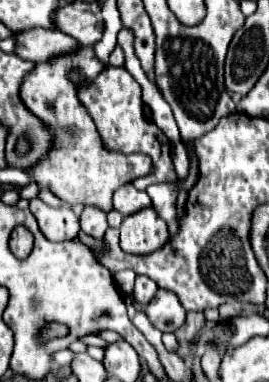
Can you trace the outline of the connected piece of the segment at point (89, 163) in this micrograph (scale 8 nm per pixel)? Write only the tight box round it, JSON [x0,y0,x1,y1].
[19,47,153,211]

